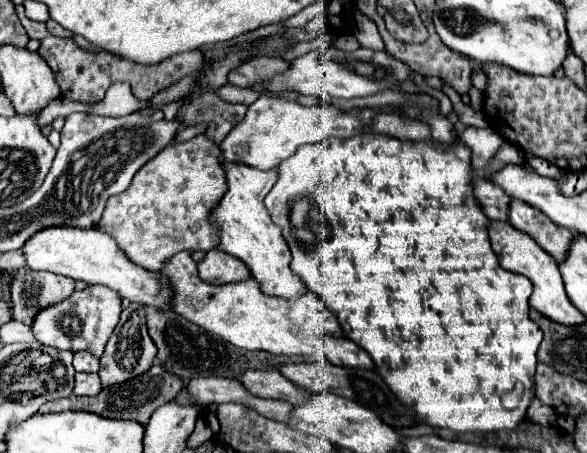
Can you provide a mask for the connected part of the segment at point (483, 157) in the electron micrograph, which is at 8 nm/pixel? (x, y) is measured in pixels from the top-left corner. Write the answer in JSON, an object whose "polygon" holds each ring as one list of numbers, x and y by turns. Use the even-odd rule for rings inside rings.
{"polygon":[[467,128,463,134,459,134,459,140,465,142,473,152,473,170,483,172,485,164,493,158,497,148,503,144,503,138,493,128]]}

